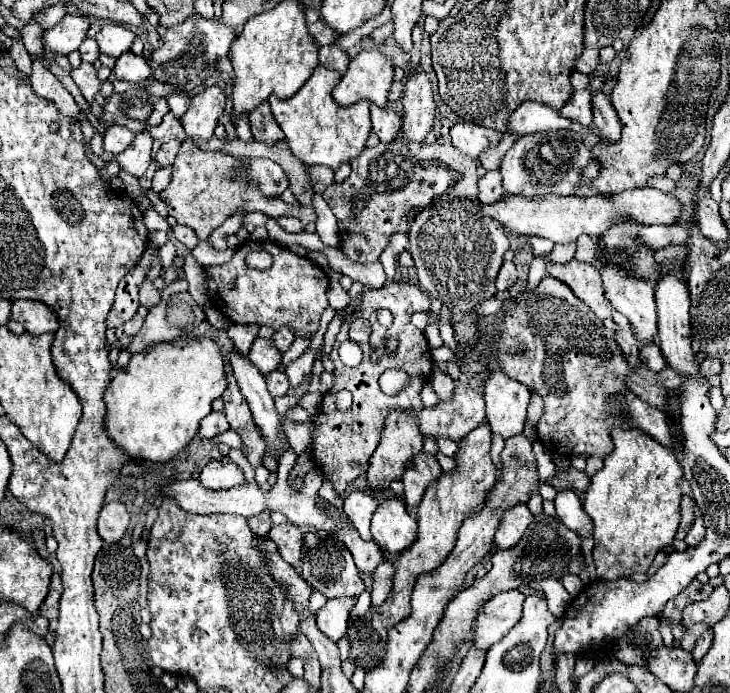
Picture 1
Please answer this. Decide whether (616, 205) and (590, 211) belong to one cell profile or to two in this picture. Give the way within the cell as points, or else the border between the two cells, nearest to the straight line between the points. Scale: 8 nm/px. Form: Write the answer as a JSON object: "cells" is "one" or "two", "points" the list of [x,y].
{"cells":"one","points":[[604,207]]}

